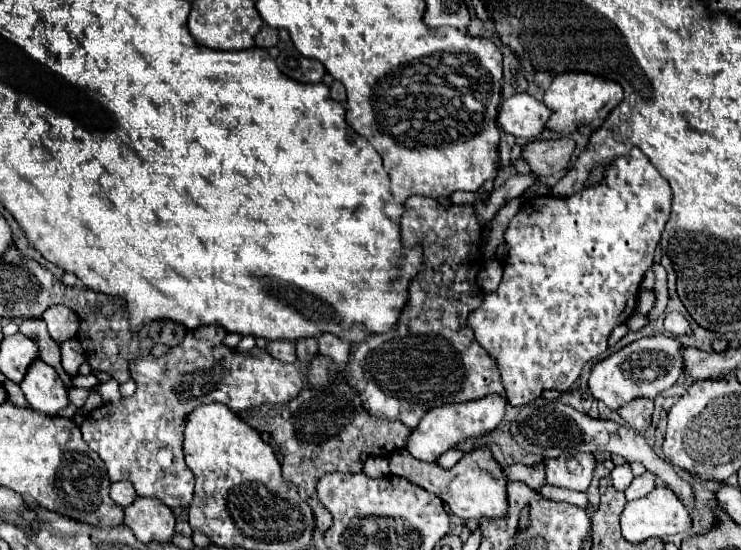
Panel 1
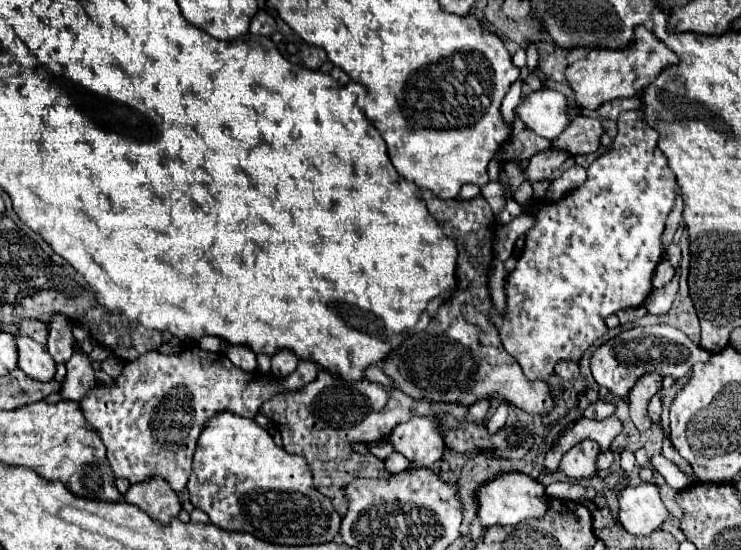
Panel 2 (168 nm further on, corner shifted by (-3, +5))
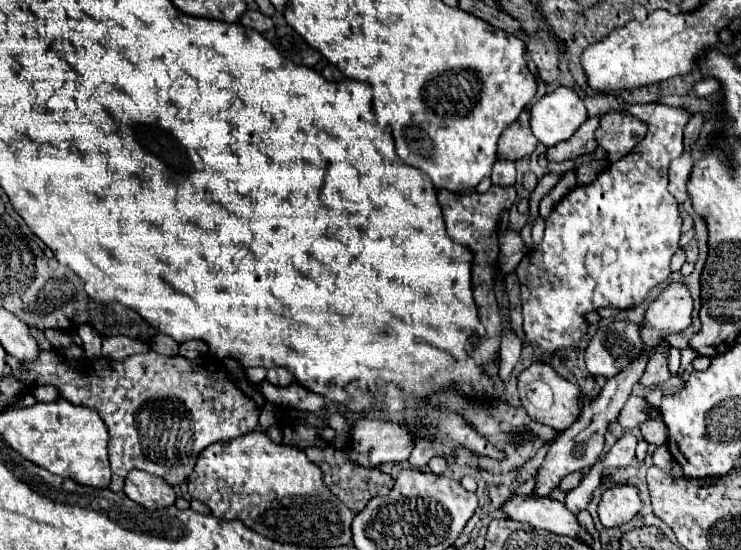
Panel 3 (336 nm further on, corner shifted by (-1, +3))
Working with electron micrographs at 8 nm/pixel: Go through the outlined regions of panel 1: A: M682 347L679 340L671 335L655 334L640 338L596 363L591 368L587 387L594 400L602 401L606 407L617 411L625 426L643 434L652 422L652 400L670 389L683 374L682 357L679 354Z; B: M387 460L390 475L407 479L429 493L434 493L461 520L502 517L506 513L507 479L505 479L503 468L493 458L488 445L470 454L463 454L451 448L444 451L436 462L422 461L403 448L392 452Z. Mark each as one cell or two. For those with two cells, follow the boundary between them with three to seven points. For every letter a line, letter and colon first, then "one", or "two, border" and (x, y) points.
A: two, border (651, 400), (645, 397), (635, 398), (617, 411)
B: two, border (464, 454), (449, 468), (443, 468), (435, 462)

